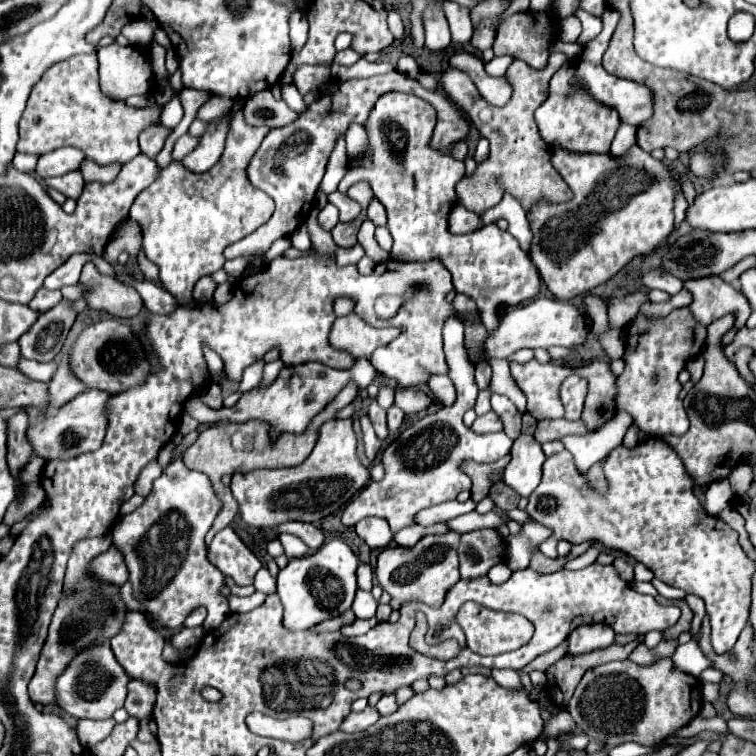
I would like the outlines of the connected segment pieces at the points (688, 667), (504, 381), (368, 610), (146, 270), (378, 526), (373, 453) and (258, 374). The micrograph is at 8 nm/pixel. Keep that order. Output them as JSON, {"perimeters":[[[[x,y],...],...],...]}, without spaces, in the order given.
{"perimeters":[[[[691,640],[687,644],[679,644],[677,650],[675,650],[675,654],[671,656],[671,660],[673,660],[673,664],[675,664],[677,670],[687,672],[687,674],[691,674],[695,678],[703,670],[707,670],[707,668],[713,666],[713,662],[703,654],[703,650],[699,648],[699,644],[695,640]]],[[[491,360],[491,368],[493,368],[493,376],[491,376],[491,390],[497,394],[505,394],[513,400],[513,404],[517,406],[517,410],[521,414],[527,412],[527,400],[525,394],[519,390],[519,386],[515,386],[515,380],[511,378],[509,372],[509,362],[507,360]]],[[[359,590],[357,596],[355,596],[355,602],[353,602],[353,612],[357,618],[373,618],[375,616],[375,608],[377,608],[377,602],[375,598],[371,596],[371,592],[363,592]]],[[[143,250],[139,252],[137,262],[139,262],[139,268],[141,268],[141,272],[143,272],[143,276],[145,276],[147,280],[159,280],[159,272],[157,272],[157,268],[155,268],[147,258],[145,258]]],[[[363,518],[355,526],[355,532],[369,548],[385,548],[393,540],[389,524],[383,518]]],[[[363,416],[361,418],[361,428],[363,428],[363,442],[365,442],[365,454],[367,454],[367,458],[373,462],[375,458],[377,458],[377,454],[381,452],[381,448],[383,448],[383,442],[375,436],[375,432],[373,432],[373,426],[371,426],[371,422],[369,422],[369,418],[367,416]]],[[[259,360],[259,362],[251,364],[249,368],[245,368],[243,378],[241,378],[241,382],[239,382],[239,394],[245,394],[245,392],[249,392],[249,390],[253,390],[253,388],[259,386],[259,382],[261,382],[261,378],[263,378],[263,364],[265,364],[265,362]]]]}

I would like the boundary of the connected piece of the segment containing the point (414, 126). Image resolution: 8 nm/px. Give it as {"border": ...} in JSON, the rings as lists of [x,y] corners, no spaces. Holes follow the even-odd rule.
{"border":[[[401,92],[383,94],[375,102],[375,106],[363,126],[367,132],[367,138],[369,138],[369,150],[367,150],[369,164],[365,164],[365,160],[349,160],[347,158],[347,172],[345,172],[343,180],[339,182],[339,192],[347,192],[349,186],[357,184],[363,178],[373,178],[375,198],[387,208],[387,218],[389,218],[387,228],[395,240],[391,256],[401,256],[401,258],[407,258],[409,262],[439,260],[441,264],[445,264],[445,268],[453,276],[455,290],[471,296],[477,302],[483,324],[485,324],[487,332],[491,333],[499,325],[499,308],[535,298],[541,288],[541,278],[539,278],[537,268],[529,260],[527,252],[523,252],[519,248],[519,242],[509,232],[485,232],[481,238],[481,236],[477,236],[481,232],[455,236],[447,230],[447,214],[457,204],[455,184],[465,176],[465,162],[455,160],[453,156],[433,150],[429,146],[435,124],[437,124],[437,112],[433,110],[433,106],[429,102],[425,102],[417,96],[411,96],[411,94],[401,94]],[[387,132],[399,132],[399,140],[389,140]]]}

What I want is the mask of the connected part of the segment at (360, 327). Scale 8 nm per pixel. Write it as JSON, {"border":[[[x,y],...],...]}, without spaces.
{"border":[[[349,314],[335,320],[329,340],[335,348],[353,354],[353,358],[361,358],[361,356],[369,358],[377,346],[389,344],[393,338],[399,336],[399,332],[401,332],[399,328],[377,330],[365,324],[355,314]]]}

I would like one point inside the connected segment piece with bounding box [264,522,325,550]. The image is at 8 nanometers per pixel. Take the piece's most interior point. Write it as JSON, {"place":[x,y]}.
{"place":[309,533]}

